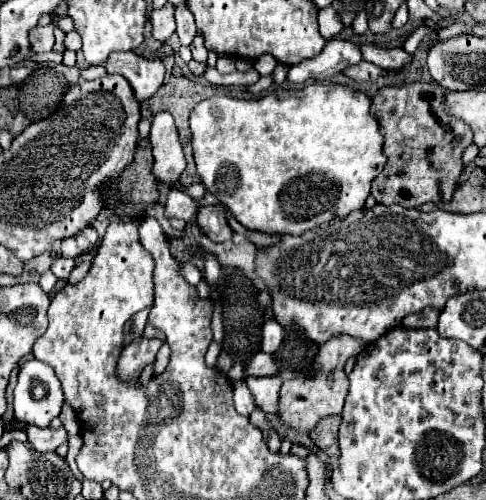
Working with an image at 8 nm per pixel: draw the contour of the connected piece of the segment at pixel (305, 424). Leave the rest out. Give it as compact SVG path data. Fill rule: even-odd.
M334 335L330 341L326 341L320 347L318 357L314 359L314 365L320 369L314 377L298 377L284 381L282 391L280 391L280 419L286 423L290 429L298 429L302 433L310 433L310 429L326 415L332 413L342 413L344 399L348 393L348 377L344 373L344 363L352 355L364 353L368 345L356 337L350 335Z

